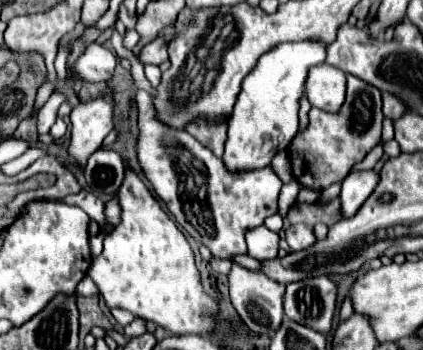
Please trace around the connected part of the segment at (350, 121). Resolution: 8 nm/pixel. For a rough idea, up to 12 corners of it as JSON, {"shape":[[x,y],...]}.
{"shape":[[348,75],[286,147],[294,179],[342,183],[380,141],[380,91]]}

